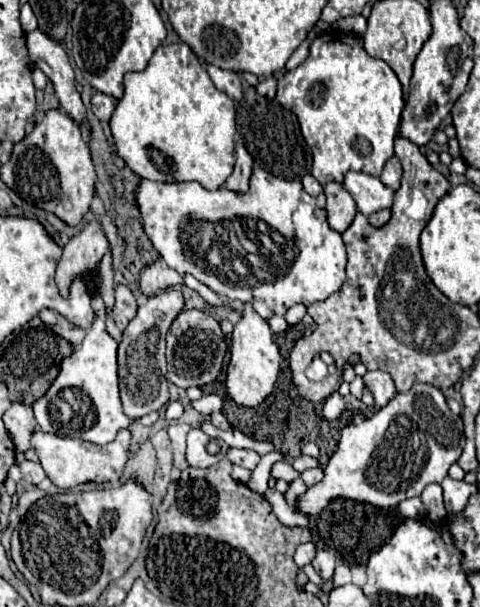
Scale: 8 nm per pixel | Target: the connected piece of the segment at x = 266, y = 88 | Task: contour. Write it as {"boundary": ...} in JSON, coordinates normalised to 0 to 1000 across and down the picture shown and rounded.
{"boundary":[[[552,127],[552,130],[540,133],[540,140],[531,147],[535,147],[540,157],[548,157],[556,163],[569,163],[573,160],[573,147],[577,147],[577,133],[573,133],[573,127]]]}

